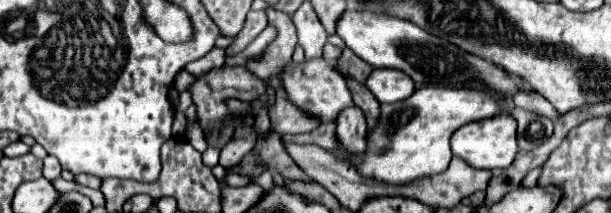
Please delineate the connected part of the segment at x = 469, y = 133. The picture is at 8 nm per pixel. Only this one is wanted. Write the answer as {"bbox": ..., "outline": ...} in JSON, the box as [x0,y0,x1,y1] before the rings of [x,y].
{"bbox":[452,114,518,168],"outline":[[[498,114],[492,118],[484,118],[484,122],[464,124],[460,130],[452,134],[452,152],[468,162],[472,168],[508,168],[518,152],[516,144],[516,120],[510,114]]]}

